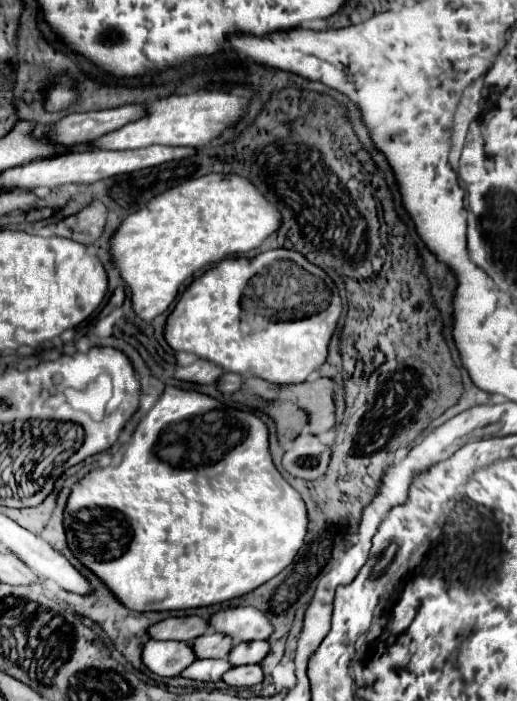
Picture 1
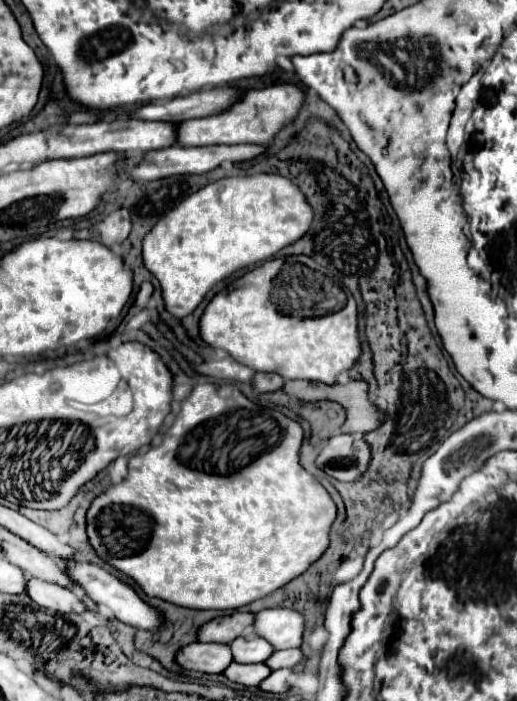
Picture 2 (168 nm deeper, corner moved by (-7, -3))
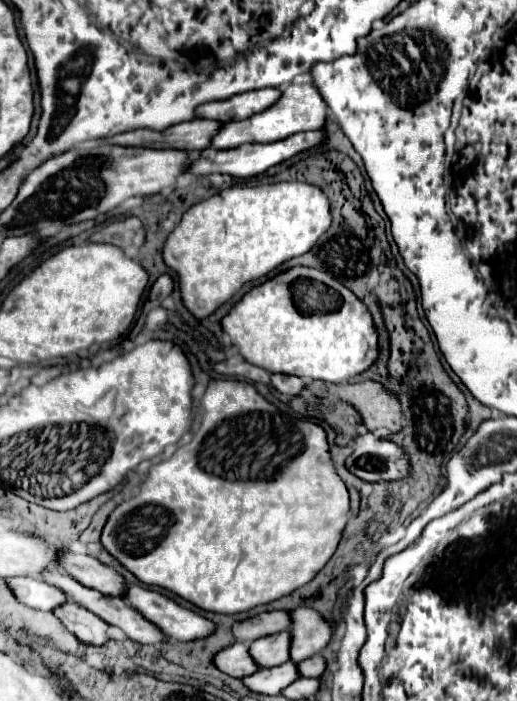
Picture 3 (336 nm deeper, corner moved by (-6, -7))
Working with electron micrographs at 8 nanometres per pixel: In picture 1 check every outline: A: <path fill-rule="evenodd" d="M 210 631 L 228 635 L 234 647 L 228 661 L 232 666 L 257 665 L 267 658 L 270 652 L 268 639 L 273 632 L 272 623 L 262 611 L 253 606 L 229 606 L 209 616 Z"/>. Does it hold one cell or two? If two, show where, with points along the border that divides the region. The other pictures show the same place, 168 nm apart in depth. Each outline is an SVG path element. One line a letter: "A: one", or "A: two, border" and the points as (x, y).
A: two, border (267, 641), (250, 640), (234, 644)

